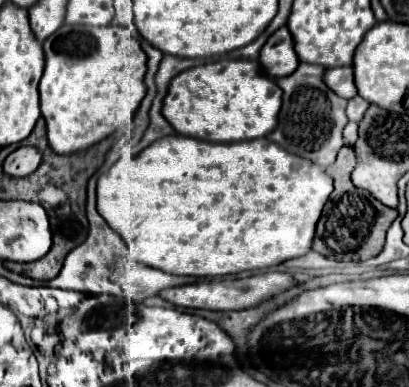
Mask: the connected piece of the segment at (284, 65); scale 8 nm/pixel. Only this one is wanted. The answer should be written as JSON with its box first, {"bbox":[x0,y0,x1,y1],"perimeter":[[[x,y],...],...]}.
{"bbox":[260,27,298,77],"perimeter":[[[280,27],[270,35],[260,51],[260,63],[270,77],[284,77],[296,71],[298,55],[294,51],[294,39],[288,27]]]}

